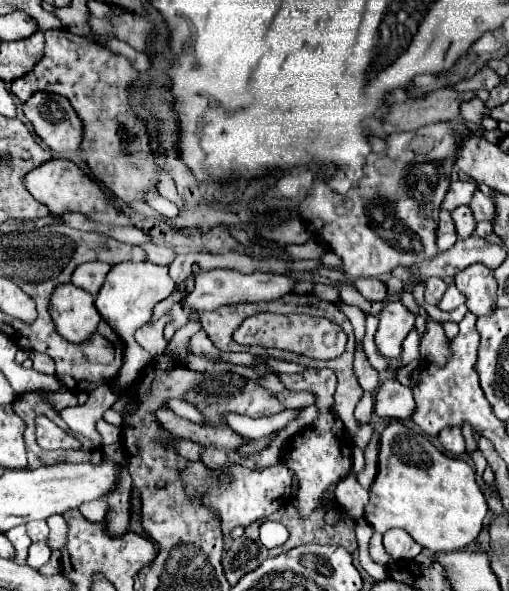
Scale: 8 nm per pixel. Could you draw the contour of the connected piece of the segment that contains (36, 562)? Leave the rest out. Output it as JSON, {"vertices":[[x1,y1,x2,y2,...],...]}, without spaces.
{"vertices":[[40,541,40,543,32,543,30,545,30,549,28,549,28,565,32,567,32,569,40,569,42,565,46,565,48,561,50,561,50,547,48,547,48,543,46,541]]}

